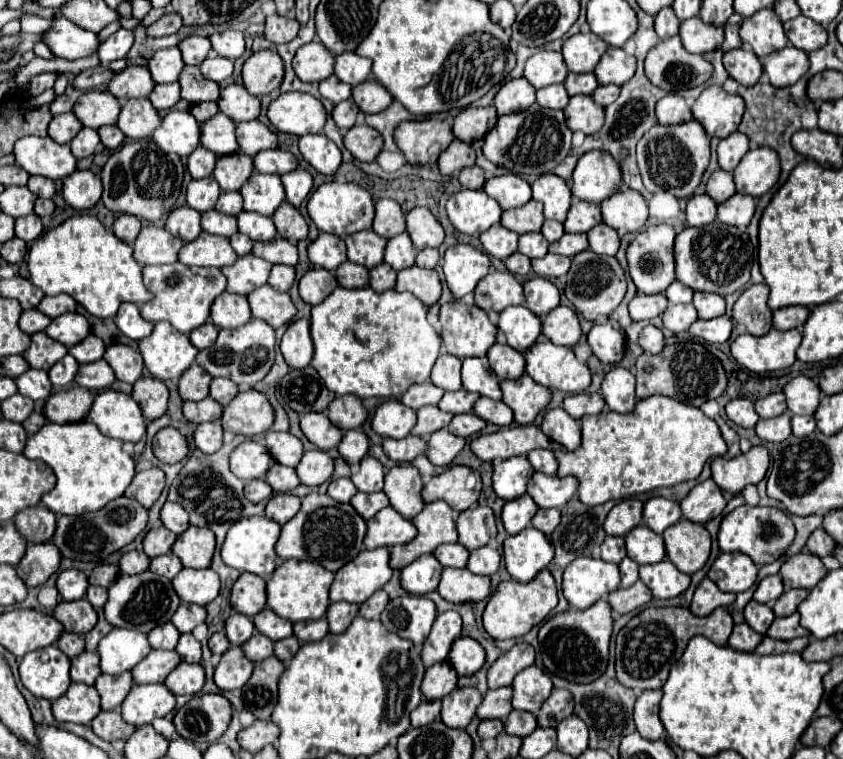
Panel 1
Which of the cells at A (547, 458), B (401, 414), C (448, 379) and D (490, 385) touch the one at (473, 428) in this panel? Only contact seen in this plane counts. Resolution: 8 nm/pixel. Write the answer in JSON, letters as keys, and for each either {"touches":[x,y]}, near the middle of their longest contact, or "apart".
{"A":"apart","B":"apart","C":"apart","D":"apart"}

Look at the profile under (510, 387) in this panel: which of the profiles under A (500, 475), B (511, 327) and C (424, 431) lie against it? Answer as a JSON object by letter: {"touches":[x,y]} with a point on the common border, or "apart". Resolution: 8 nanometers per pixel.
{"A":"apart","B":"apart","C":"apart"}

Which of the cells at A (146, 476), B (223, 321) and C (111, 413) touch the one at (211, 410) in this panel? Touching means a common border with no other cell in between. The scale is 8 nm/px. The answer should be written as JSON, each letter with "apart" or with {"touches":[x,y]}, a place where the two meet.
{"A":"apart","B":"apart","C":"apart"}

